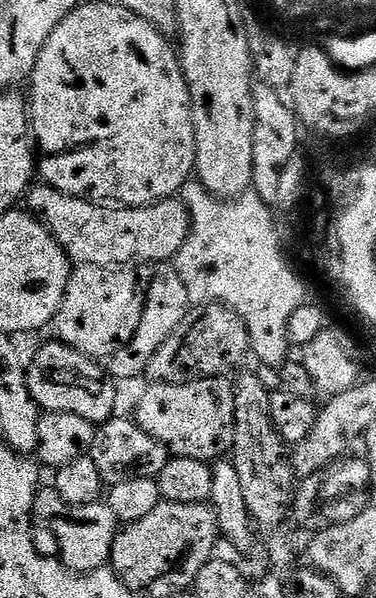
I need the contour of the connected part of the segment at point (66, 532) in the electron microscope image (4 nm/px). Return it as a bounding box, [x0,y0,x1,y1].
[33,486,120,574]

